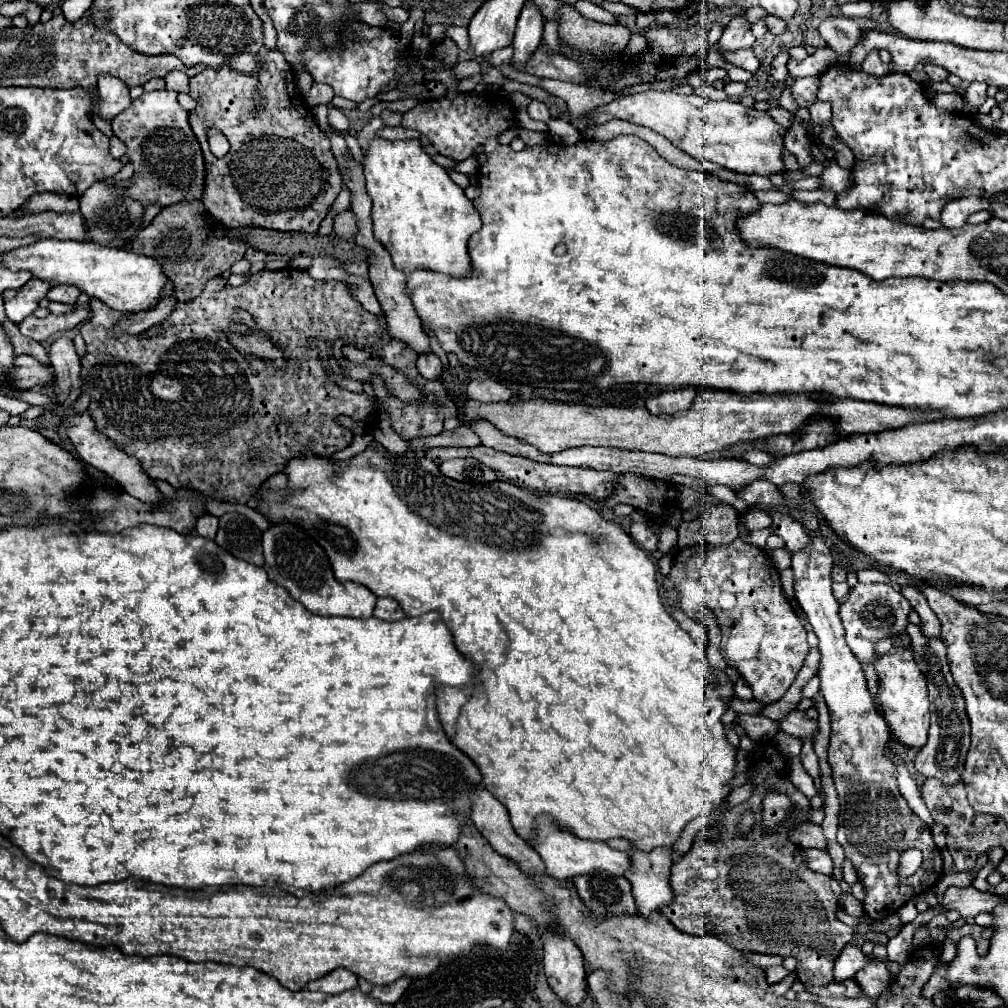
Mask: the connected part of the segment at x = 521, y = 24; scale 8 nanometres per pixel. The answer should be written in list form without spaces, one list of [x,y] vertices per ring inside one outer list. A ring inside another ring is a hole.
[[[534,2],[524,4],[520,18],[518,18],[516,36],[514,36],[512,64],[516,70],[520,70],[522,64],[530,58],[530,54],[538,48],[538,44],[542,40],[542,28],[544,28],[544,16],[542,16],[540,8]]]

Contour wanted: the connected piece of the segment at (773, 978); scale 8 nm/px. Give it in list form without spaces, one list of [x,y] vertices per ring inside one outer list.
[[[768,966],[768,968],[762,968],[762,970],[764,970],[764,976],[766,976],[766,982],[768,984],[782,982],[790,974],[784,966]]]

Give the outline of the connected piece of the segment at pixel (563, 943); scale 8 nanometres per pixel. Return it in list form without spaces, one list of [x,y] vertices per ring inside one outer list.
[[[542,934],[544,940],[544,970],[550,988],[554,994],[568,1006],[580,1006],[586,998],[586,968],[580,950],[572,944],[572,940],[562,934]]]

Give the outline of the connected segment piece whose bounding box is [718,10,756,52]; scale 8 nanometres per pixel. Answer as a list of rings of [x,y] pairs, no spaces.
[[[740,10],[724,28],[724,34],[718,42],[722,50],[738,50],[738,48],[752,48],[756,42],[752,34],[752,24],[744,18],[744,10]]]

